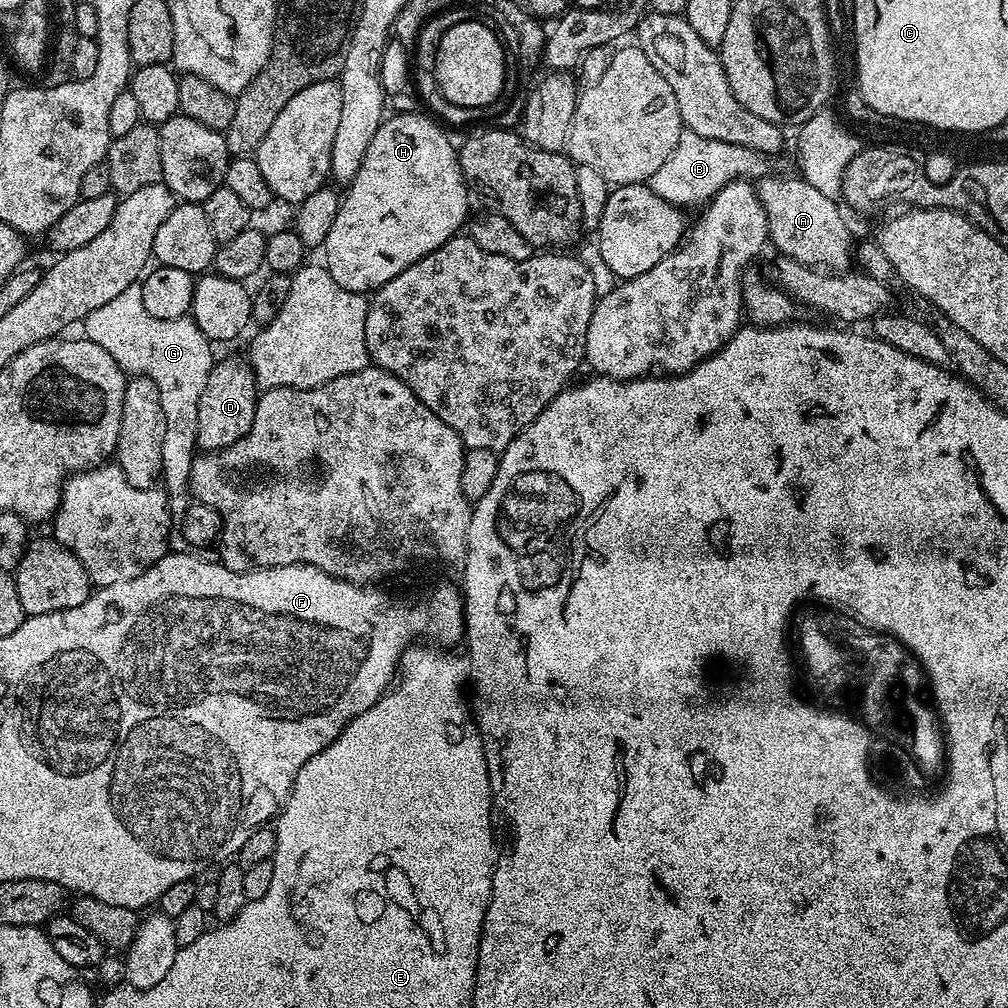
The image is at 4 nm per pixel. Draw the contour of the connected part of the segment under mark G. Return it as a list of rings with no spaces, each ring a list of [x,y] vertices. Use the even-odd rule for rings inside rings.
[[[138,284],[92,311],[84,321],[85,337],[100,346],[130,376],[150,378],[159,390],[166,431],[162,438],[161,481],[168,495],[168,509],[173,521],[186,516],[194,503],[191,493],[193,462],[196,457],[198,403],[216,361],[212,342],[202,334],[190,316],[182,319],[158,319],[147,313]]]

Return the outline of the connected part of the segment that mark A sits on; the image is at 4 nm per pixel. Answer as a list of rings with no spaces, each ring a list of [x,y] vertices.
[[[769,174],[756,184],[756,193],[762,202],[762,210],[766,210],[771,247],[776,247],[780,256],[789,256],[794,262],[802,262],[806,266],[826,272],[849,271],[854,260],[854,240],[852,244],[852,232],[848,229],[843,214],[840,213],[841,205],[833,197],[814,190],[810,182],[806,182],[796,174],[793,176]]]

